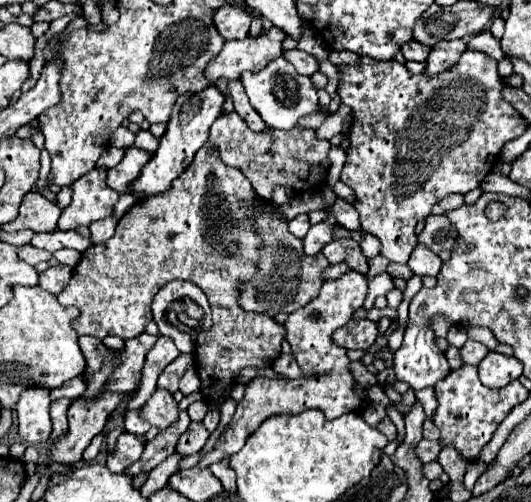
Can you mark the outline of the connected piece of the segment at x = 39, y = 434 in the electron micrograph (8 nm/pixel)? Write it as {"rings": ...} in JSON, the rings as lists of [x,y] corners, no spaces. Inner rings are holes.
{"rings":[[[29,388],[29,392],[21,392],[21,400],[17,402],[19,436],[27,444],[47,442],[53,430],[49,408],[51,398],[45,388]]]}

